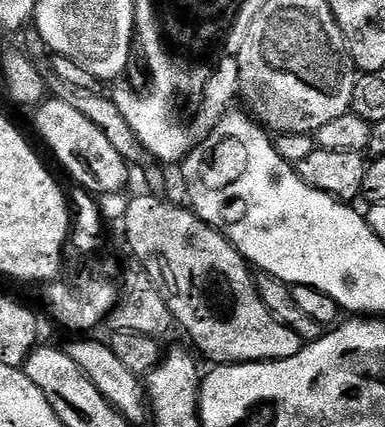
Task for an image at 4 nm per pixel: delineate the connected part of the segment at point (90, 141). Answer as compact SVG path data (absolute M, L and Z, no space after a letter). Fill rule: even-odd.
M49 98L36 109L37 132L45 139L47 147L53 151L53 156L86 188L94 194L105 192L121 192L124 184L129 180L130 165L121 157L119 150L107 142L107 134L86 118L79 114L75 106L67 106L67 102L56 98Z

